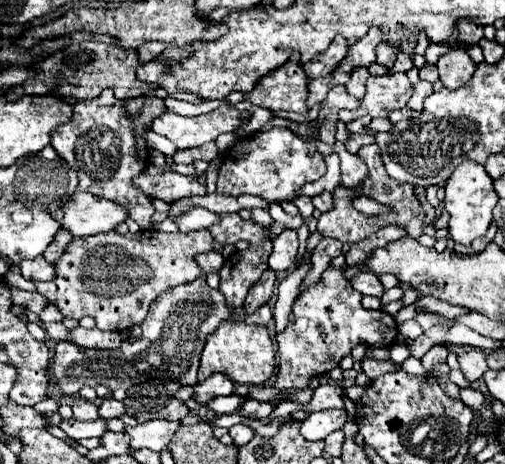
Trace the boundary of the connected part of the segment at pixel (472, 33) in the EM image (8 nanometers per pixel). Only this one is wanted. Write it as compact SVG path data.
M462 19L458 23L458 41L462 43L478 43L484 37L482 25L472 23L470 19Z

